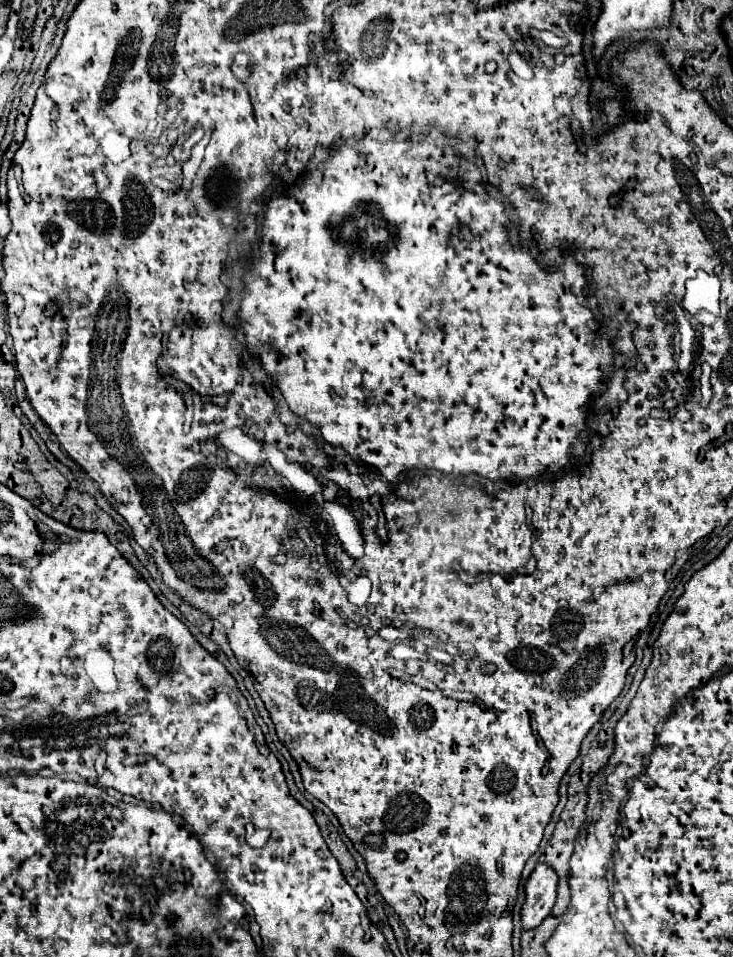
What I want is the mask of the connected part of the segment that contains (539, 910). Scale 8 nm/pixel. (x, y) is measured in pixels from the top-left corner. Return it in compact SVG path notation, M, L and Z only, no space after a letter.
M537 865L525 883L525 903L521 907L521 925L525 931L535 929L551 913L557 897L557 873L551 867Z

